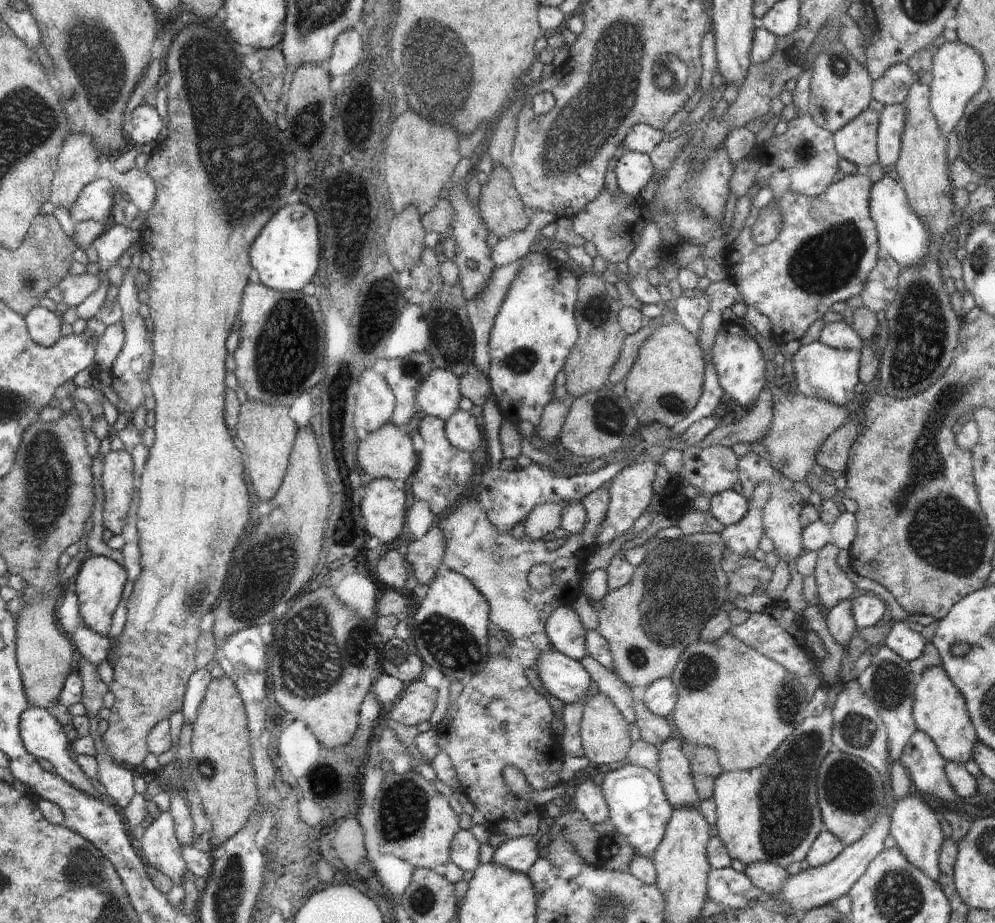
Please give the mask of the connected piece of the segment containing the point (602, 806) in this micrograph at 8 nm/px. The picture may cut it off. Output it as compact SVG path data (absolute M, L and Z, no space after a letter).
M585 779L574 787L572 798L576 808L592 824L600 824L609 818L609 808L604 798L601 786L593 779Z

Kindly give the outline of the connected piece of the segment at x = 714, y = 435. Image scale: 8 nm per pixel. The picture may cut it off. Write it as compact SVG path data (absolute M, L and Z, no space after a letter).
M764 385L754 406L747 411L746 416L738 417L730 426L718 425L707 437L704 437L696 446L708 448L722 445L730 447L737 442L763 442L769 433L773 417L773 394L771 389Z

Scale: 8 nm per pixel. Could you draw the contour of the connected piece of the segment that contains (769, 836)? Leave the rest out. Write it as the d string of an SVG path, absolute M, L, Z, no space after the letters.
M833 702L826 704L822 715L807 716L794 732L759 767L747 771L722 771L714 781L713 798L716 804L718 838L724 843L732 860L751 865L772 862L784 867L802 862L817 836L825 830L817 801L817 770L826 755L834 750L831 739Z

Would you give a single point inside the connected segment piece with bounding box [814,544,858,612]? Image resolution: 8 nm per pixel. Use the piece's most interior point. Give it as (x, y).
(833, 586)

